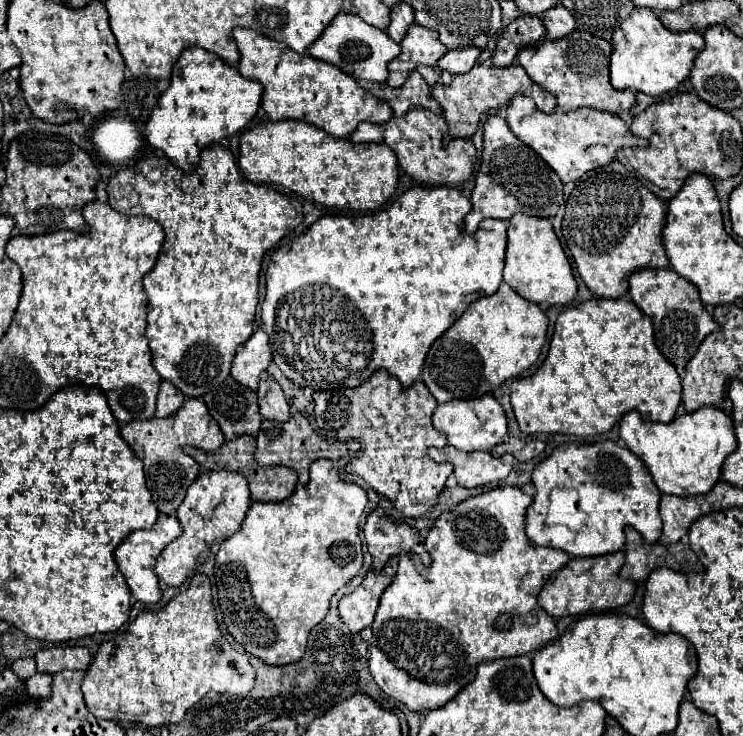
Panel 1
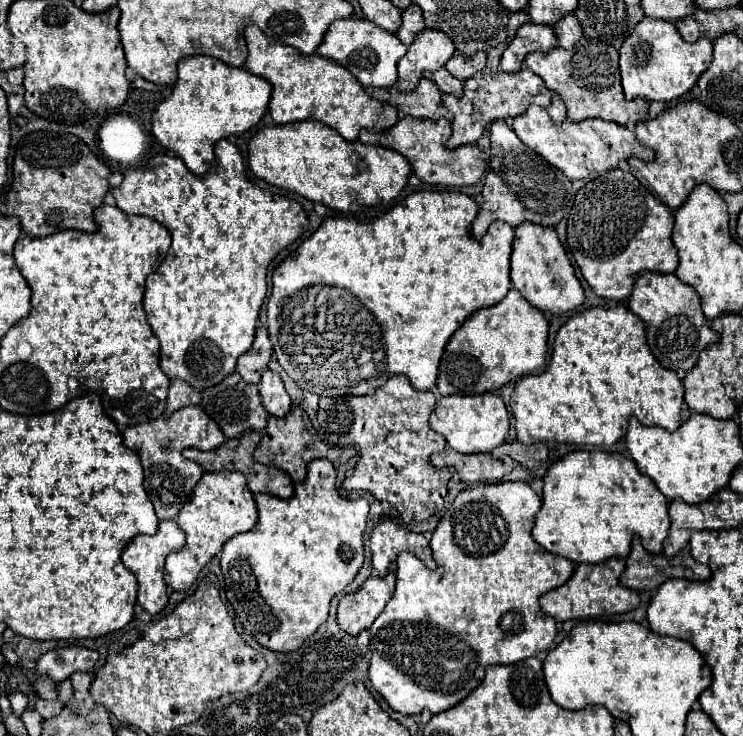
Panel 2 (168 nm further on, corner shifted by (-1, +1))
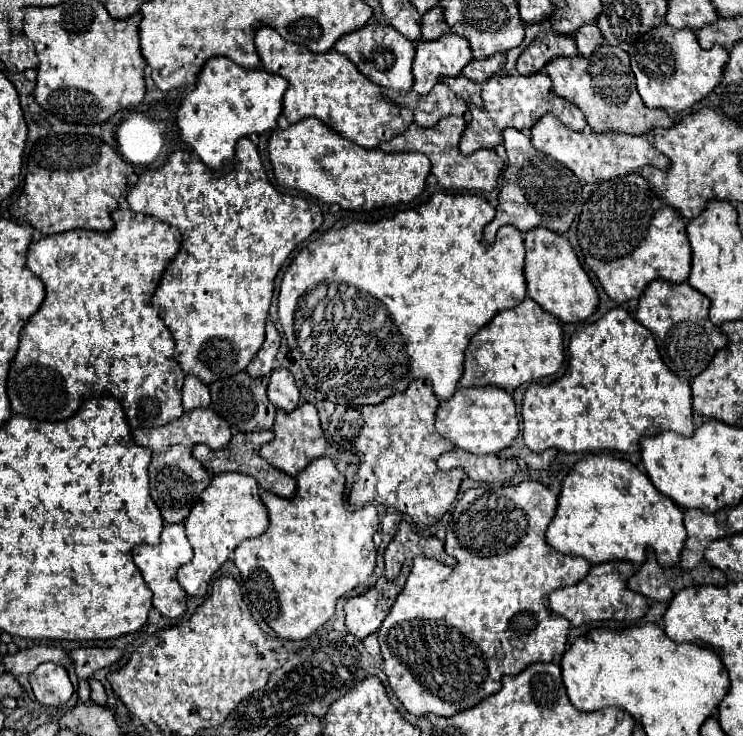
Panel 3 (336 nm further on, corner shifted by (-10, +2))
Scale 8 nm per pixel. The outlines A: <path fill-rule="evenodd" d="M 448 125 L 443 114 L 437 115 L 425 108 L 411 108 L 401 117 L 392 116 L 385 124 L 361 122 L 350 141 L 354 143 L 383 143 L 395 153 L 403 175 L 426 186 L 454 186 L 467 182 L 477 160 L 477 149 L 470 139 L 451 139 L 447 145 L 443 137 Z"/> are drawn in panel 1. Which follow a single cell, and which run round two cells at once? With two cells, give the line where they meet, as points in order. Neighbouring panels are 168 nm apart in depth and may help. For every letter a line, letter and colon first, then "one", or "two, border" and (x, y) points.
A: one

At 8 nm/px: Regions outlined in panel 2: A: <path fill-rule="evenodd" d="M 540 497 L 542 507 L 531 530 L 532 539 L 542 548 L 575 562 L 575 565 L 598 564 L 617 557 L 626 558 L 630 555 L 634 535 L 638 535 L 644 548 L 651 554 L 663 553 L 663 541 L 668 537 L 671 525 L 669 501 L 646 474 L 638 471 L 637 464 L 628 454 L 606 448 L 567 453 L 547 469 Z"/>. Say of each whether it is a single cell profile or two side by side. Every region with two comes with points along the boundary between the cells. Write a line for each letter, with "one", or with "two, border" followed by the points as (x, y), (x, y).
A: one

